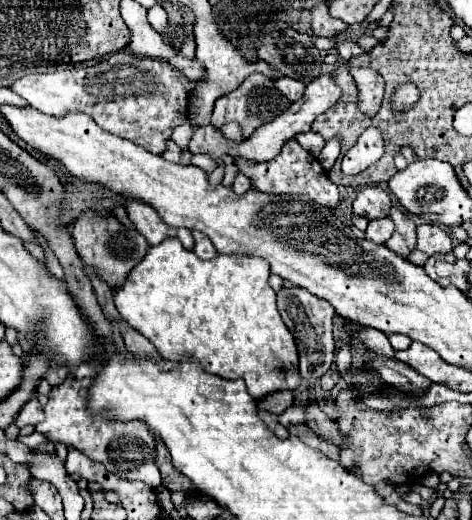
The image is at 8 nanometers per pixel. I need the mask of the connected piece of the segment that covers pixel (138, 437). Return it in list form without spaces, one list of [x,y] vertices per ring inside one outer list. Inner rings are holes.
[[[81,364],[75,374],[67,376],[59,386],[53,386],[49,402],[43,406],[45,420],[35,426],[37,432],[45,434],[51,442],[61,442],[73,446],[95,462],[105,464],[105,468],[125,480],[141,480],[151,488],[161,486],[161,474],[155,464],[155,438],[143,422],[109,422],[103,416],[91,416],[85,412],[87,406],[87,388],[95,370],[87,364]],[[113,450],[113,456],[111,456]]]

